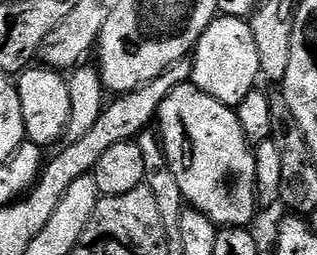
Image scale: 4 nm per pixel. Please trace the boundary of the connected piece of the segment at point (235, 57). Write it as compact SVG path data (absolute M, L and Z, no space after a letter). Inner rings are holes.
M215 16L214 20L204 30L204 34L194 45L192 53L192 82L204 94L216 98L220 102L231 106L237 106L244 102L249 92L255 91L257 80L260 80L260 53L256 50L256 38L252 38L252 30L249 23L241 16Z

